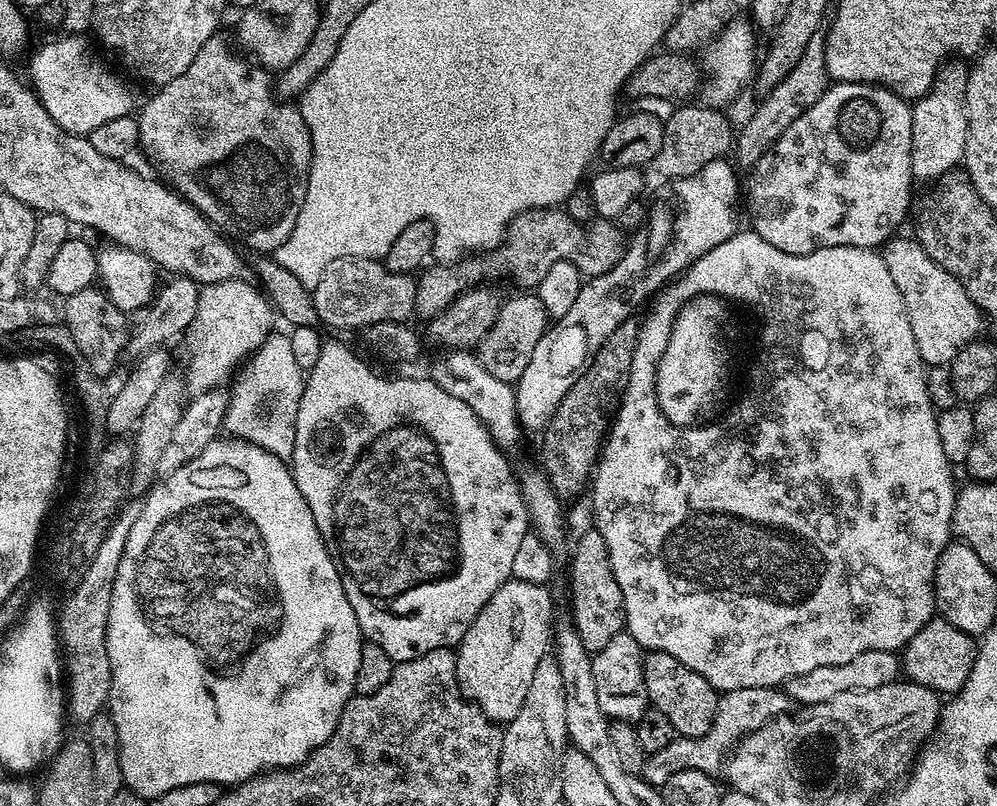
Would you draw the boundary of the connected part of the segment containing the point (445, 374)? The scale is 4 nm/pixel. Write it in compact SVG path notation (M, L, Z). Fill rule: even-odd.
M448 350L432 364L430 379L442 390L454 394L454 398L462 398L470 410L478 414L489 434L496 443L505 450L511 450L520 440L522 425L520 411L516 405L516 389L512 384L502 382L502 378L494 378L486 366L482 366L479 355L472 350Z

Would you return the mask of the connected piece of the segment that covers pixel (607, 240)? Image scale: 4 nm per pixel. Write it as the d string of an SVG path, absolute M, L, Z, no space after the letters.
M563 207L535 208L529 212L523 212L508 223L508 231L504 233L504 239L500 241L500 245L493 248L491 252L481 255L477 259L480 261L477 262L476 268L488 276L513 276L524 290L535 289L542 282L542 278L546 278L546 270L550 270L554 262L563 260L574 262L574 266L578 266L580 275L585 278L601 276L624 256L626 236L624 240L620 232L624 233L621 225L608 218L596 218L591 223L580 224Z

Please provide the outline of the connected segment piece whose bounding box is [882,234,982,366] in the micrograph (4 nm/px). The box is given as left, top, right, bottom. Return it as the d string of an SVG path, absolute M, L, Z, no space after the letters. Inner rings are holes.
M904 234L897 235L883 245L882 255L894 278L894 286L898 286L898 294L902 294L902 302L906 302L906 314L918 342L918 354L928 366L951 365L958 350L981 335L980 307L972 301L970 294L966 294L962 282L958 282L954 274L942 270L915 238L908 237L907 240Z

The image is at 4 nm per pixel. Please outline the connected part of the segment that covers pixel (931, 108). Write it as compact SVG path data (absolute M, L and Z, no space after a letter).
M952 58L941 64L928 93L912 104L912 179L939 181L963 161L966 150L966 82L969 65Z

